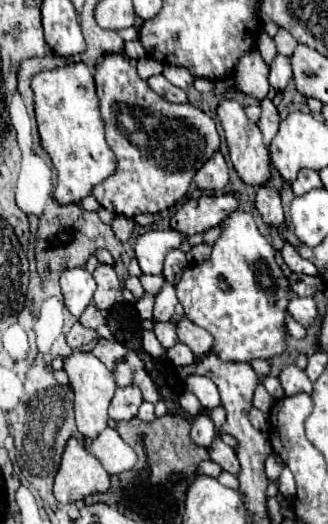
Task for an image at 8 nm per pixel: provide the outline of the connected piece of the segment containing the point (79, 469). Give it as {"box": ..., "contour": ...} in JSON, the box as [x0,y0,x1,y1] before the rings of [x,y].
{"box":[54,438,110,502],"contour":[[[70,438],[54,478],[54,496],[58,502],[76,502],[94,492],[106,492],[110,476],[96,456],[92,456],[76,438]]]}

